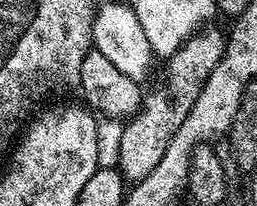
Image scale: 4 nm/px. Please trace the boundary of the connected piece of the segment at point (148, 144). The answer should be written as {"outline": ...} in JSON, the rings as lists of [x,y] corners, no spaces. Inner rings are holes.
{"outline":[[[204,29],[180,46],[167,60],[169,66],[165,70],[165,88],[144,99],[136,117],[132,117],[125,125],[125,131],[119,143],[119,173],[126,183],[136,184],[144,180],[153,171],[155,164],[163,160],[163,152],[167,152],[167,144],[171,144],[171,136],[179,132],[179,124],[191,112],[195,100],[199,100],[199,92],[203,92],[203,84],[207,84],[207,76],[215,72],[215,64],[225,51],[224,33],[217,30]]]}

